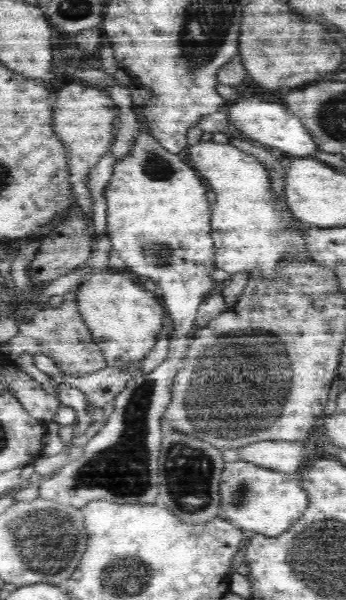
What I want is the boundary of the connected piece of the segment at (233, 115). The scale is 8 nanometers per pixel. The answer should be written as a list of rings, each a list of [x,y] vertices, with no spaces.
[[[240,98],[228,104],[228,122],[238,129],[241,137],[246,137],[257,144],[271,146],[271,148],[282,155],[288,157],[308,156],[315,157],[318,147],[315,146],[314,139],[306,131],[298,115],[294,114],[286,104],[276,104],[276,102],[265,102],[265,100],[250,100]]]

